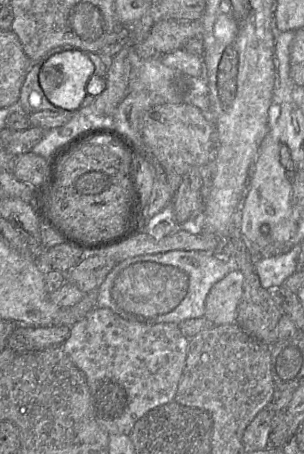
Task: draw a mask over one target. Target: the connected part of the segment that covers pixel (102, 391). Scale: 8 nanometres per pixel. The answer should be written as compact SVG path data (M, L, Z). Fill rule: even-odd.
M96 307L89 313L87 313L87 315L82 320L76 322L71 326L70 335L68 339L63 343L63 349L69 356L71 361L75 364L75 366L79 370L81 370L86 377L90 391L93 413L98 424L109 435L128 436L135 423L145 414L161 405L174 401L174 397L186 363L189 340L190 338L186 337L181 332L177 323L144 324L139 322L132 322L123 319L118 314L114 313L111 309Z

